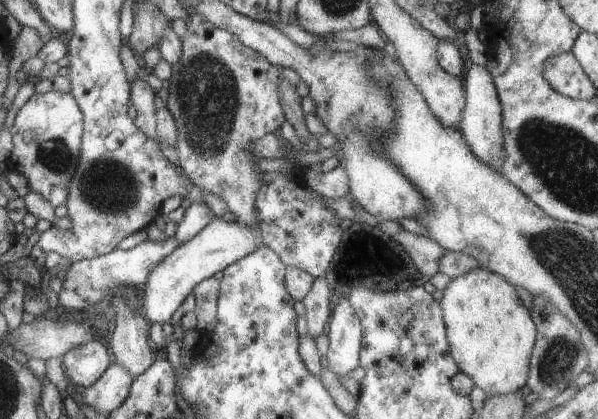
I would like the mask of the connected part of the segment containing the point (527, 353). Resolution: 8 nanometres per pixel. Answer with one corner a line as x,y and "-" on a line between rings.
483,268
473,269
472,271
468,271
467,274
458,276
449,282
448,286
444,290
443,299
440,302
442,304
443,318
447,329
449,348
455,362
459,365
460,372
467,374
467,376
473,379
475,384
474,386
484,390
487,395
508,395
515,391
521,391
521,388
527,384
530,375
530,358
537,336
536,326
531,318
530,308
525,307
525,304
519,297
515,286
509,283
509,281
506,281
497,273
486,271

